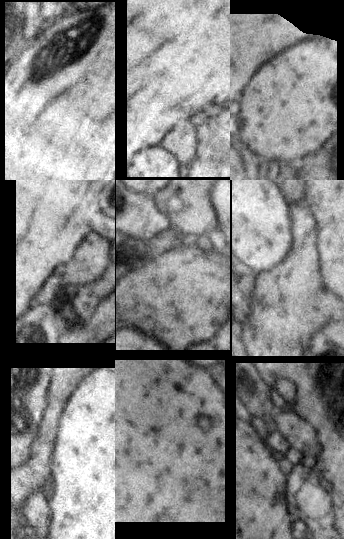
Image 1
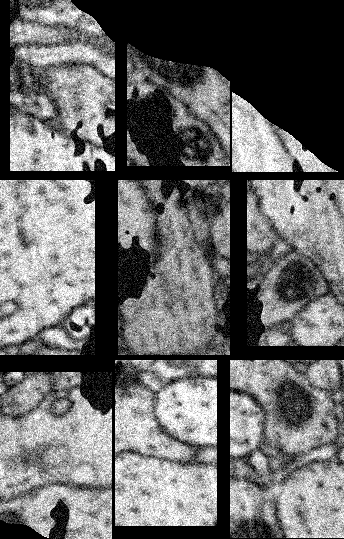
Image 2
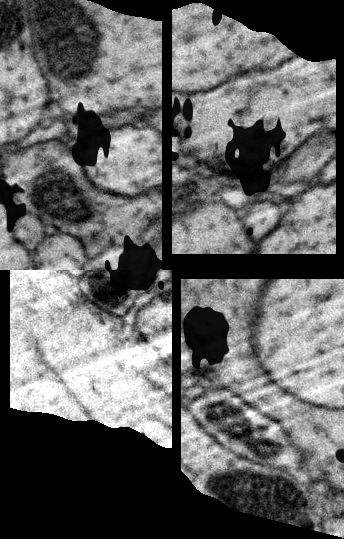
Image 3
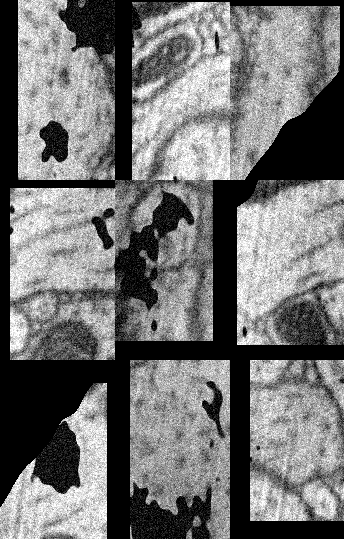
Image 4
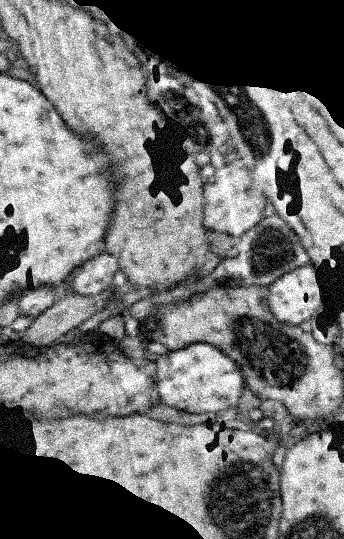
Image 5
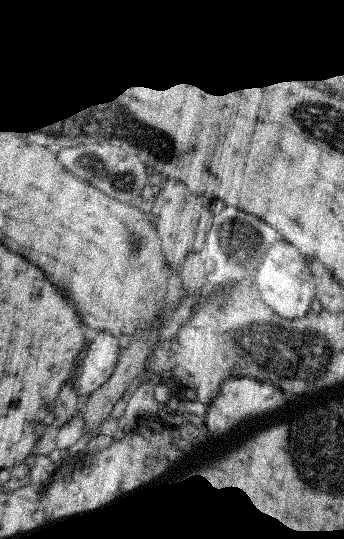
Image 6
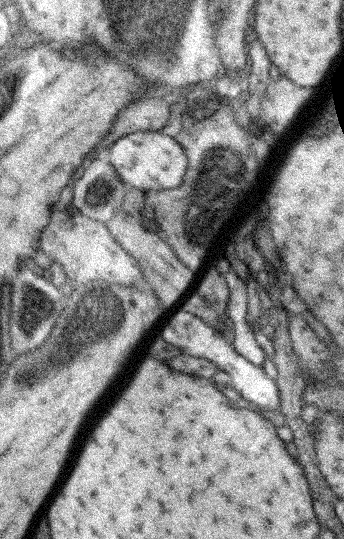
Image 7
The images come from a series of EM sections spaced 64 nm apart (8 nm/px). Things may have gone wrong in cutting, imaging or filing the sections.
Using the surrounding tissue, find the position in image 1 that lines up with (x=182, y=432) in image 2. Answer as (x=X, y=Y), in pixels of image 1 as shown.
(x=283, y=235)

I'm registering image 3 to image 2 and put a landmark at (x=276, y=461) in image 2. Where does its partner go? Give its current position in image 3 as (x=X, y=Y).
(x=59, y=133)

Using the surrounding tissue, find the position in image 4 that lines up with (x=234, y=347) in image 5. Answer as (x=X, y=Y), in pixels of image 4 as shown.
(x=138, y=190)

